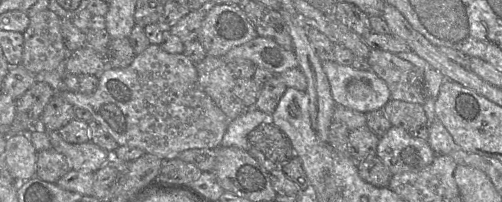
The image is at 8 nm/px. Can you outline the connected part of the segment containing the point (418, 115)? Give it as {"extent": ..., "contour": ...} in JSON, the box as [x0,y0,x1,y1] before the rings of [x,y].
{"extent":[383,100,428,133],"contour":[[[390,100],[383,109],[385,117],[392,126],[411,133],[421,127],[428,127],[428,119],[420,104]]]}

